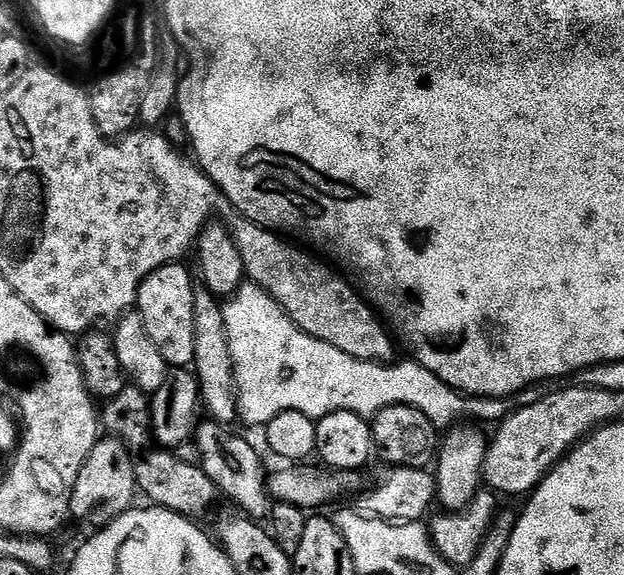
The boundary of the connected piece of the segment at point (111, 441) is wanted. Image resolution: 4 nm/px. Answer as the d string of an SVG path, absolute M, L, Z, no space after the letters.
M115 437L97 439L82 473L72 490L72 500L68 506L71 518L81 519L91 529L103 529L113 523L124 511L133 506L132 498L137 498L136 464L133 452L127 443Z

